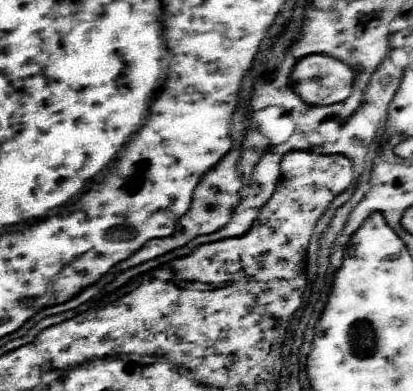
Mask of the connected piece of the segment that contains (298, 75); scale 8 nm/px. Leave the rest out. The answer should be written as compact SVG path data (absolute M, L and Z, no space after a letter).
M311 54L293 66L289 84L293 92L309 106L335 104L351 94L353 70L337 58Z

